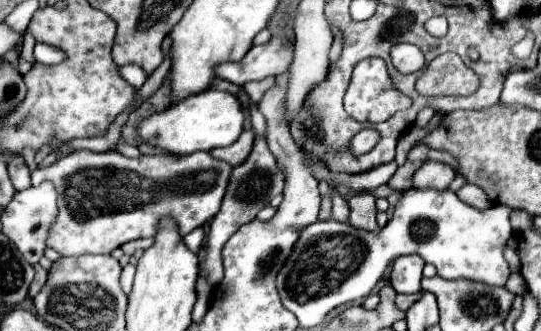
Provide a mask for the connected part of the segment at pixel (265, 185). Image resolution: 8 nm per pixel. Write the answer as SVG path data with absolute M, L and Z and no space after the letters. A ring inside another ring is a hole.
M255 135L253 149L251 149L249 157L241 165L235 165L233 167L233 173L231 173L227 191L225 191L225 197L223 197L221 209L219 209L219 213L209 223L207 241L203 245L205 251L207 251L207 255L201 261L201 265L199 265L199 277L205 277L209 285L219 285L219 281L223 279L223 263L221 263L221 249L223 249L223 245L227 243L227 239L241 225L253 221L257 217L259 209L263 209L265 205L269 205L269 201L275 195L281 195L283 193L283 187L285 187L285 177L283 177L277 161L273 157L273 153L269 151L265 139L259 137L259 135Z

